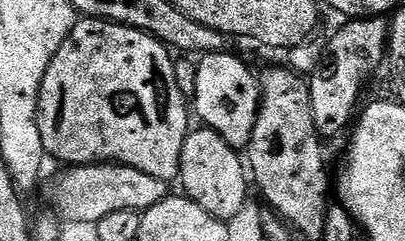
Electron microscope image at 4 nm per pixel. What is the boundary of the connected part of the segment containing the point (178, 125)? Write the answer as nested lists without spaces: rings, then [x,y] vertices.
[[[82,18],[71,29],[71,33],[63,41],[63,45],[54,54],[46,76],[43,77],[42,89],[39,93],[39,131],[42,134],[46,156],[62,159],[65,165],[84,165],[87,163],[122,163],[128,167],[139,169],[151,177],[176,180],[181,173],[181,154],[183,141],[189,136],[191,124],[191,107],[187,97],[179,89],[179,81],[175,81],[175,59],[170,48],[160,39],[150,35],[147,31],[137,31],[134,27],[127,27],[123,23],[110,23],[107,19]]]

